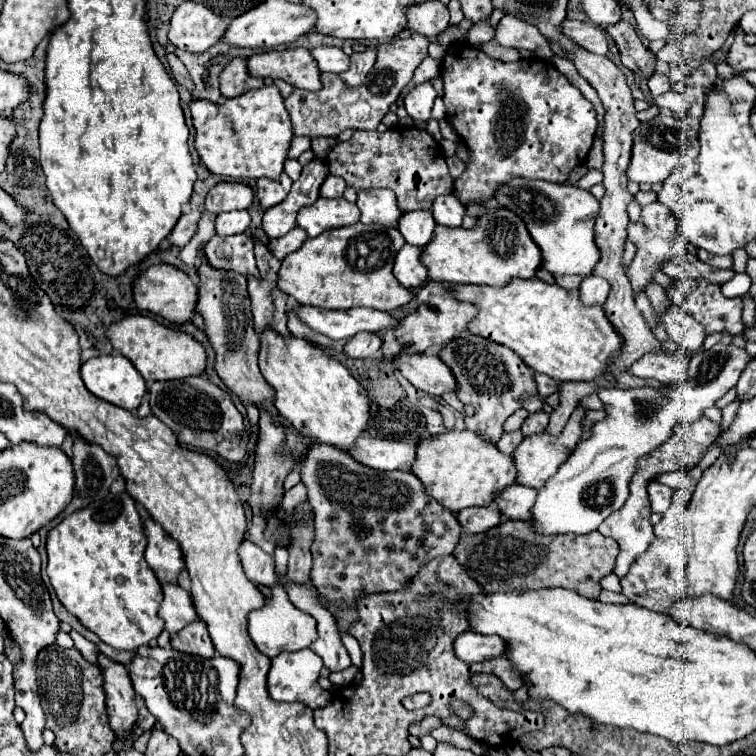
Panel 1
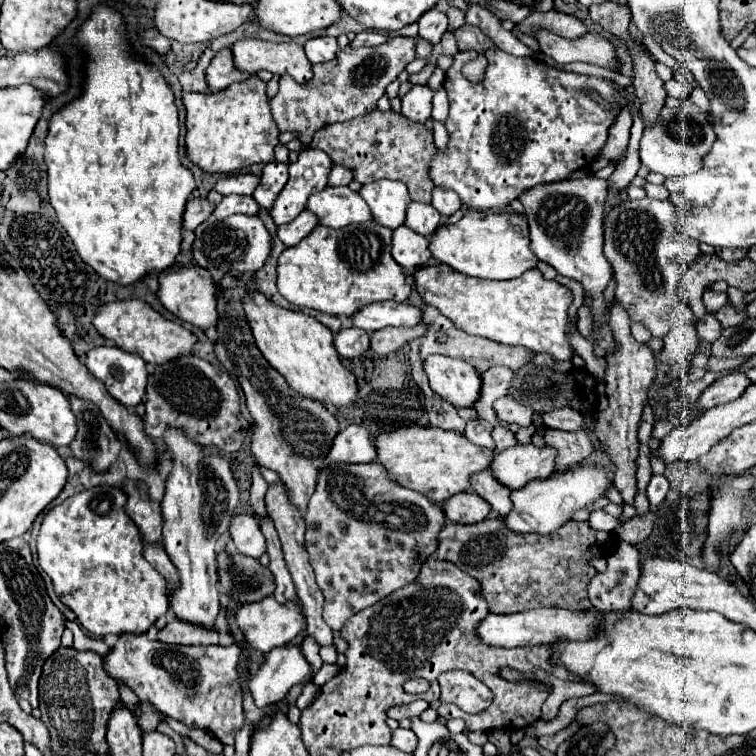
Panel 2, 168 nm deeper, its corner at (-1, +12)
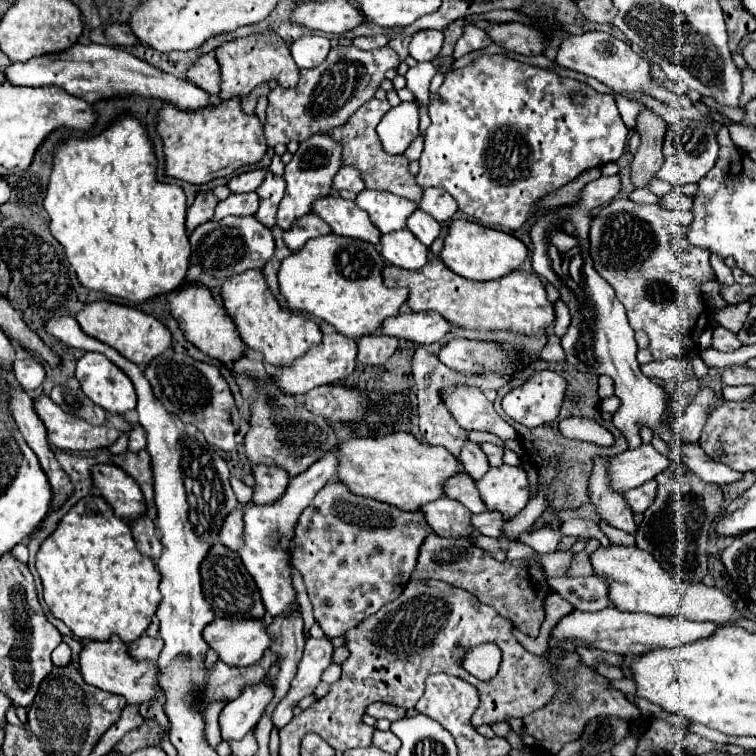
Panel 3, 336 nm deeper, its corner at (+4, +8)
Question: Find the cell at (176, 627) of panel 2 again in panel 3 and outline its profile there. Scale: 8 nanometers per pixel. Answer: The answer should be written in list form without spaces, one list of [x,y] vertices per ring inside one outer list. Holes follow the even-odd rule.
[[[145,634],[129,644],[129,656],[133,656],[135,660],[153,660],[155,662],[159,658],[161,650],[163,650],[163,640],[149,638]]]

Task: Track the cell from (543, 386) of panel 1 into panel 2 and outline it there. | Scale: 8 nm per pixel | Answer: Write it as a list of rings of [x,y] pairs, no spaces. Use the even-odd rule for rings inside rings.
[[[490,368],[482,374],[482,392],[480,392],[478,404],[474,404],[474,410],[478,412],[480,418],[488,420],[494,426],[498,426],[500,420],[498,420],[492,404],[494,404],[494,400],[508,394],[514,374],[516,374],[516,370],[510,370],[510,368]]]

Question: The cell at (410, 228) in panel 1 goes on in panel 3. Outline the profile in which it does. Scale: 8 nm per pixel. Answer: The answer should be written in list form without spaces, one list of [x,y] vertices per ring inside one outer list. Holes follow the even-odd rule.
[[[415,210],[409,220],[407,220],[407,228],[425,244],[431,246],[435,242],[435,238],[441,234],[443,224],[437,222],[433,216],[429,216],[423,210]]]

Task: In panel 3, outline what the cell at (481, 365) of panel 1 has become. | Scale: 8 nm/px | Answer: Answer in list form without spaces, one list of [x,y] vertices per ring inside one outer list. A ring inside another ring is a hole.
[[[469,442],[463,446],[461,450],[461,456],[459,456],[461,464],[463,464],[463,470],[473,478],[473,480],[479,480],[487,470],[489,470],[489,462],[487,462],[487,456],[483,454],[483,450]]]

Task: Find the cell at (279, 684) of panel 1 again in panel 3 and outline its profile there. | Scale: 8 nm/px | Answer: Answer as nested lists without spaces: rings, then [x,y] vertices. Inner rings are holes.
[[[265,682],[245,688],[241,696],[231,700],[219,714],[221,738],[227,742],[241,740],[249,730],[255,728],[271,698],[273,690]]]

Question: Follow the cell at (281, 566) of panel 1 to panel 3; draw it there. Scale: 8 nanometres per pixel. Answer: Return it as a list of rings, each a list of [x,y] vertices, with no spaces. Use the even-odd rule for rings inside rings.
[[[215,618],[205,626],[203,636],[209,648],[217,652],[219,660],[229,666],[255,664],[271,644],[261,620]]]

